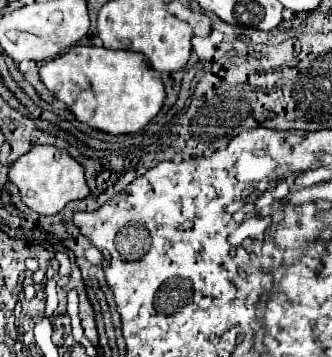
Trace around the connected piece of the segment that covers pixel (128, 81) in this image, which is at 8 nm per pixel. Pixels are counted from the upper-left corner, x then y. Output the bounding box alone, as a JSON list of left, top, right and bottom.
[40,46,166,134]

